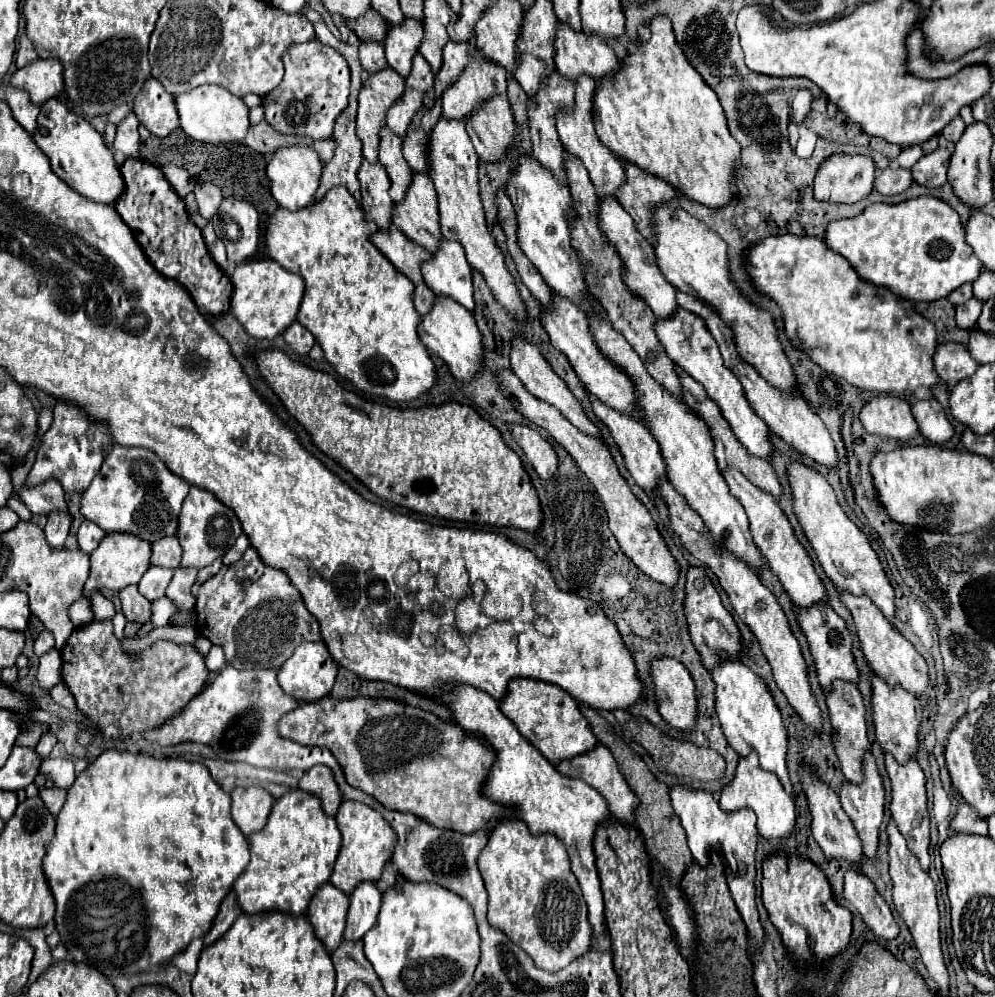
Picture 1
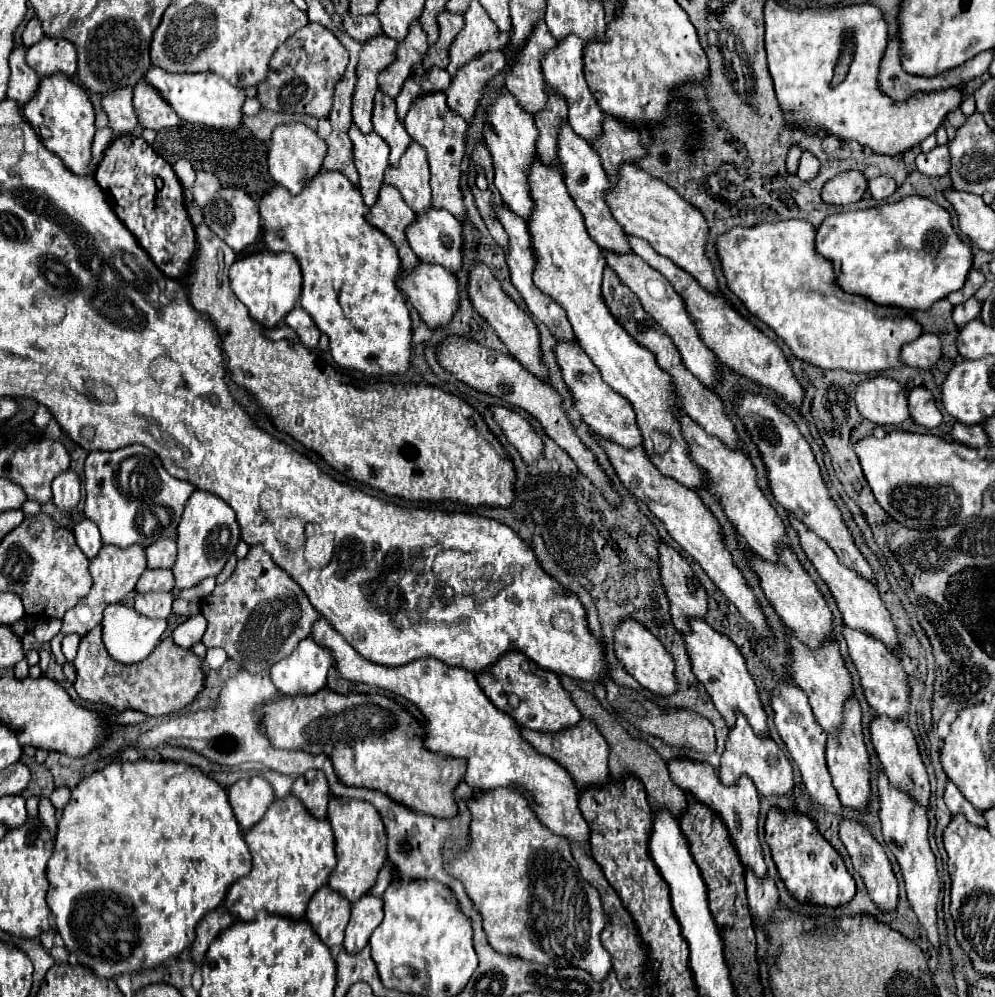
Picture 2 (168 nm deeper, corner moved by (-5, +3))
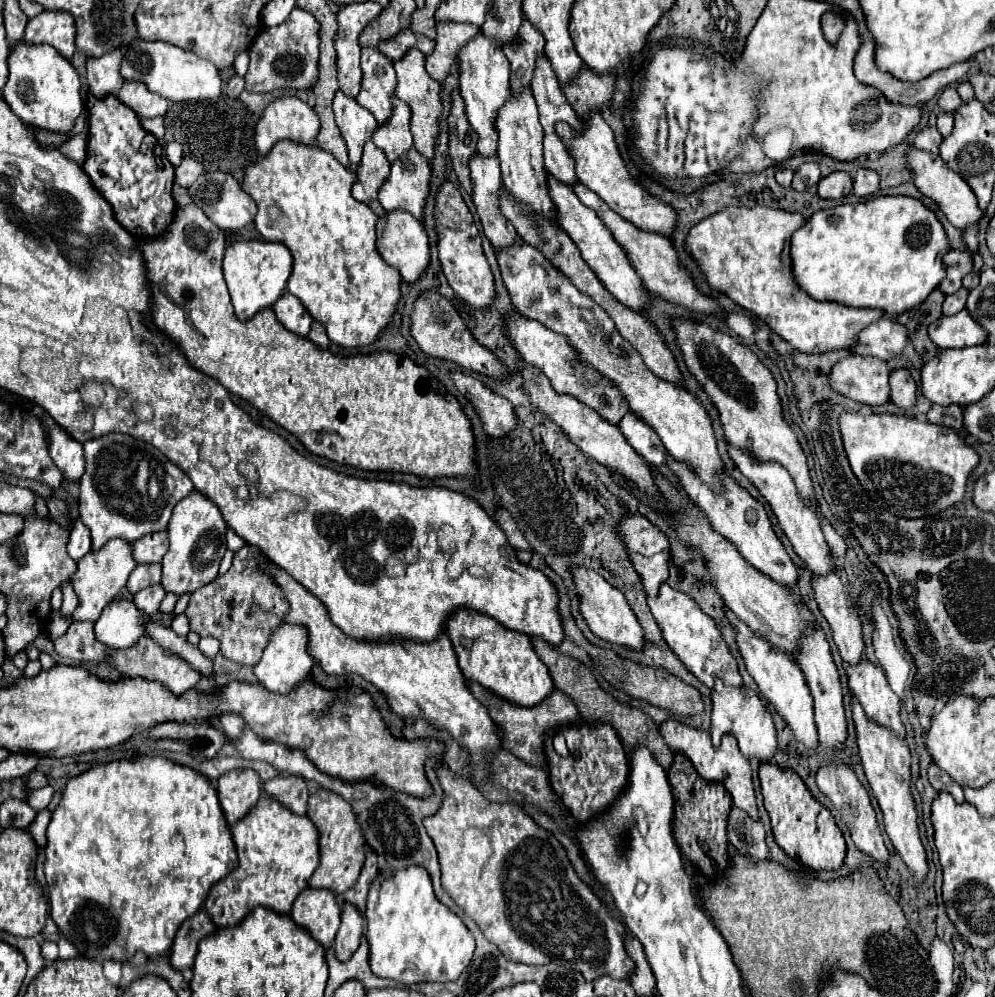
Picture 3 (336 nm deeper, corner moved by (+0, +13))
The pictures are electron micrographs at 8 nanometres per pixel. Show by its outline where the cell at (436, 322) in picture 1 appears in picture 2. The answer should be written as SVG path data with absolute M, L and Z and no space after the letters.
M420 263L410 275L406 271L402 271L400 289L410 297L414 309L420 313L422 323L426 323L428 329L432 329L432 331L446 327L452 321L452 317L458 313L458 307L460 307L458 279L450 271L444 271L444 267Z

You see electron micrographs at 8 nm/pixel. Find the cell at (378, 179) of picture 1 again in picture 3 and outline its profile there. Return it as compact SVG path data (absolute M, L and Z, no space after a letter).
M341 91L335 93L333 111L335 111L335 123L349 149L349 161L351 165L359 165L363 145L367 139L371 139L377 121L371 111L363 109L353 97L347 97Z

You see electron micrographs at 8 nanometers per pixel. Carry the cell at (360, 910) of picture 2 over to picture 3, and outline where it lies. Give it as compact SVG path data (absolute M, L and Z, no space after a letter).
M345 903L343 913L341 913L341 927L335 937L335 957L339 961L349 961L355 949L359 947L363 923L365 919L361 917L361 913L353 905Z

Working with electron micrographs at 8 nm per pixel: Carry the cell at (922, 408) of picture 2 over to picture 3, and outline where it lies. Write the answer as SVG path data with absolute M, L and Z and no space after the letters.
M893 369L891 377L889 377L889 387L891 387L891 401L901 407L901 409L909 409L915 405L915 391L917 385L911 377L911 373L907 369Z

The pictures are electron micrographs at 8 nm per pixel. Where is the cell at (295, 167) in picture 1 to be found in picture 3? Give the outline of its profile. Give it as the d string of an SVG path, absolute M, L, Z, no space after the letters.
M279 97L269 103L255 125L255 145L261 155L281 139L313 145L319 133L319 117L305 101L297 97Z

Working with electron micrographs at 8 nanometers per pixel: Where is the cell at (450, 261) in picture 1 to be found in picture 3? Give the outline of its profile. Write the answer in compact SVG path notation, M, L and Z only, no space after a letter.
M415 147L391 163L387 181L379 189L379 203L383 209L407 209L421 217L427 193L429 193L431 169L427 157L423 157Z

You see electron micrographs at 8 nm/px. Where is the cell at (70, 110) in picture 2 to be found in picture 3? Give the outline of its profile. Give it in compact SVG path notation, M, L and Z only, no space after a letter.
M19 41L19 45L9 49L7 65L9 79L3 89L3 97L11 111L25 125L39 125L41 129L59 129L61 133L67 133L85 109L81 83L73 65L51 45L29 45L27 41Z

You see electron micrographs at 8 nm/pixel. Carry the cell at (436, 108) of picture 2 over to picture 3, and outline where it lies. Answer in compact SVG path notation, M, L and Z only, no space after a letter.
M411 47L403 55L403 59L399 59L399 61L393 63L393 67L397 71L395 95L409 105L409 109L411 109L411 133L413 133L415 147L419 149L419 153L423 153L431 161L431 157L435 153L435 143L437 143L437 137L439 137L437 119L441 115L441 99L439 99L441 85L433 77L429 77L429 73L425 71L423 57L425 55L417 47Z

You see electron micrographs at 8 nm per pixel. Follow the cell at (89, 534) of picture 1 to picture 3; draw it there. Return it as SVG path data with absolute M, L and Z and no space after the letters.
M75 521L75 527L73 527L73 531L69 535L69 543L67 543L67 553L71 555L71 559L79 561L89 551L91 551L89 529L83 525L83 521Z

